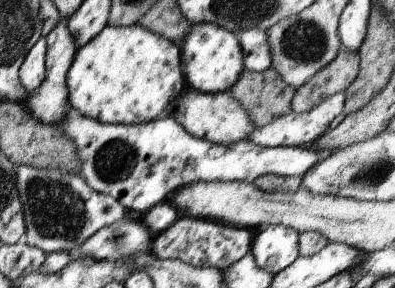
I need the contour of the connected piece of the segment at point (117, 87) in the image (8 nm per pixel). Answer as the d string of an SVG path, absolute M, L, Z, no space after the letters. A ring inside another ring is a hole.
M138 23L131 26L107 26L94 40L77 50L67 73L67 86L73 112L103 124L131 126L166 116L170 102L186 90L187 83L183 73L181 49L173 41Z

